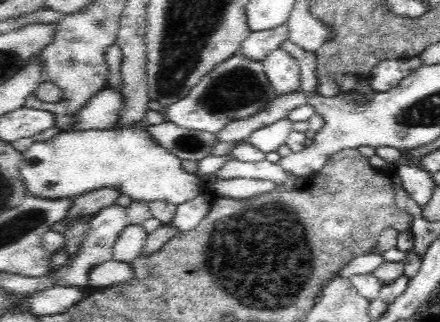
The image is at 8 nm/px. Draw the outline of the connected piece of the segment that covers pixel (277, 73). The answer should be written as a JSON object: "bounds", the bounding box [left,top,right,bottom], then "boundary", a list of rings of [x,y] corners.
{"bounds":[261,46,304,97],"boundary":[[[281,46],[269,52],[261,62],[278,97],[302,90],[301,82],[304,79],[299,62]]]}

